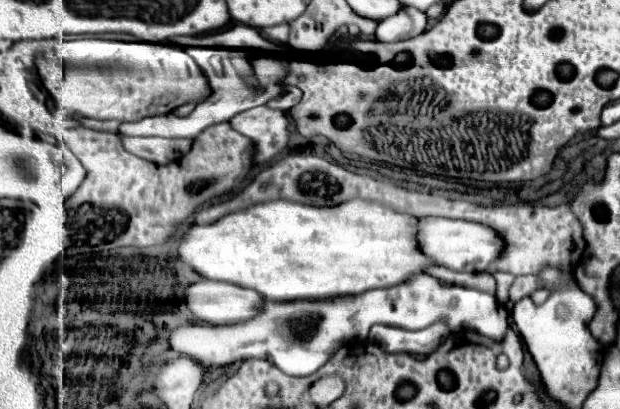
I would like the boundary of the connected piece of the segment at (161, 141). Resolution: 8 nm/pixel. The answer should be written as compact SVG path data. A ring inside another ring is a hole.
M120 136L122 146L144 160L156 164L168 164L186 156L192 148L192 140L174 140L174 138L128 138Z

